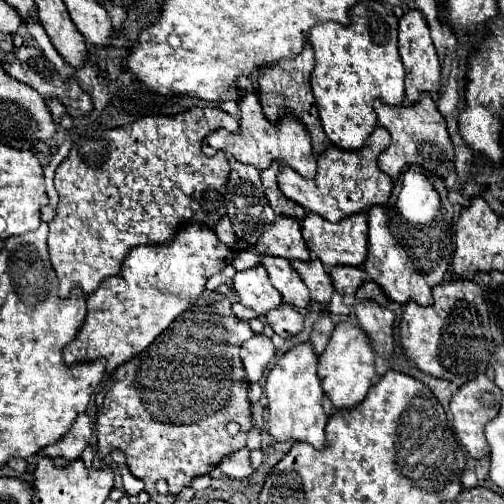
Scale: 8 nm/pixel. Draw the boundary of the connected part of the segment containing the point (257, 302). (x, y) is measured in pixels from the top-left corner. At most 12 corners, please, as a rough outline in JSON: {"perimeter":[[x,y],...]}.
{"perimeter":[[264,266],[234,276],[244,306],[268,314],[282,304]]}

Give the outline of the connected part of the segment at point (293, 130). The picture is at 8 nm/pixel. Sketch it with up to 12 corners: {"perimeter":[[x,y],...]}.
{"perimeter":[[240,78],[240,132],[216,130],[204,154],[228,152],[266,170],[272,162],[316,176],[306,128],[270,124],[252,78]]}

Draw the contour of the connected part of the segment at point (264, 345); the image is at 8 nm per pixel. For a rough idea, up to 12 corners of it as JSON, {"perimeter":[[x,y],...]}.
{"perimeter":[[268,336],[244,342],[248,382],[260,382],[276,356]]}

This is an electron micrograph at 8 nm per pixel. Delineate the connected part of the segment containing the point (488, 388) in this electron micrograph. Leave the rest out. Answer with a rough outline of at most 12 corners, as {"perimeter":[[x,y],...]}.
{"perimeter":[[484,374],[454,394],[454,432],[472,458],[488,456],[484,426],[500,388]]}

